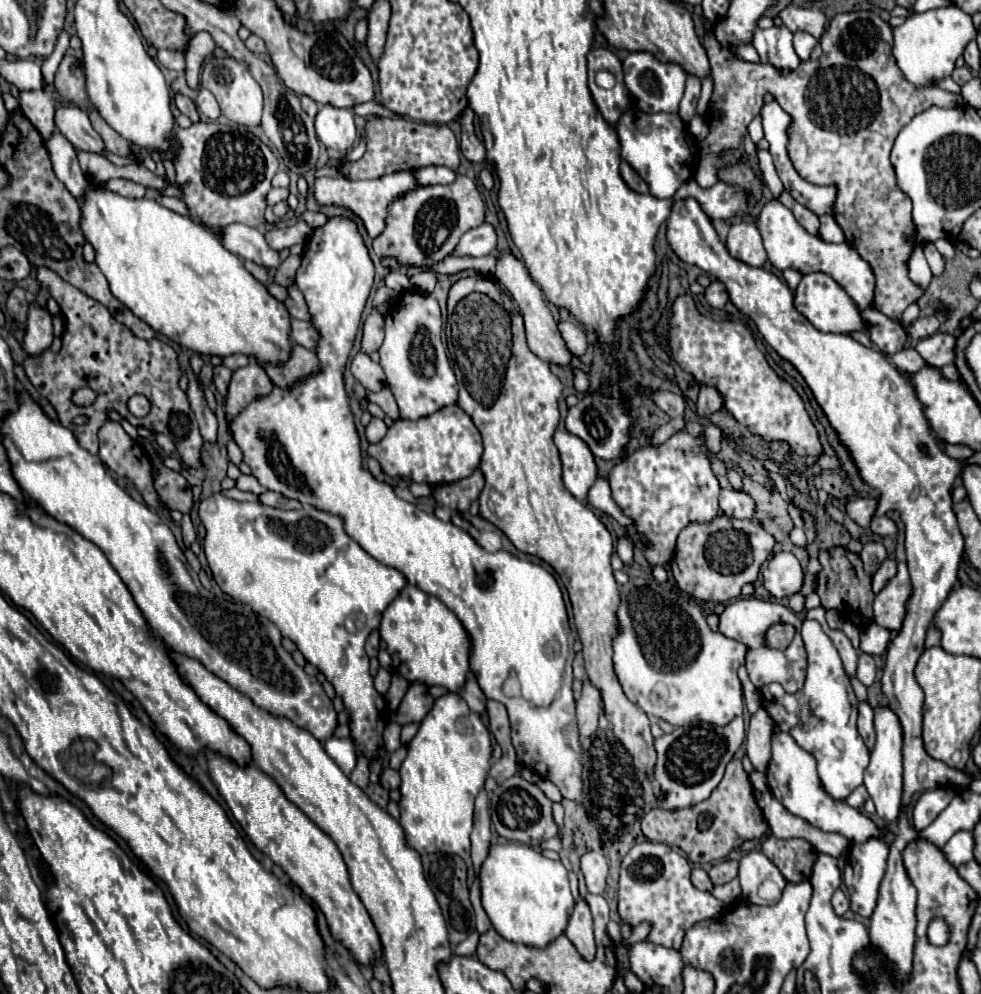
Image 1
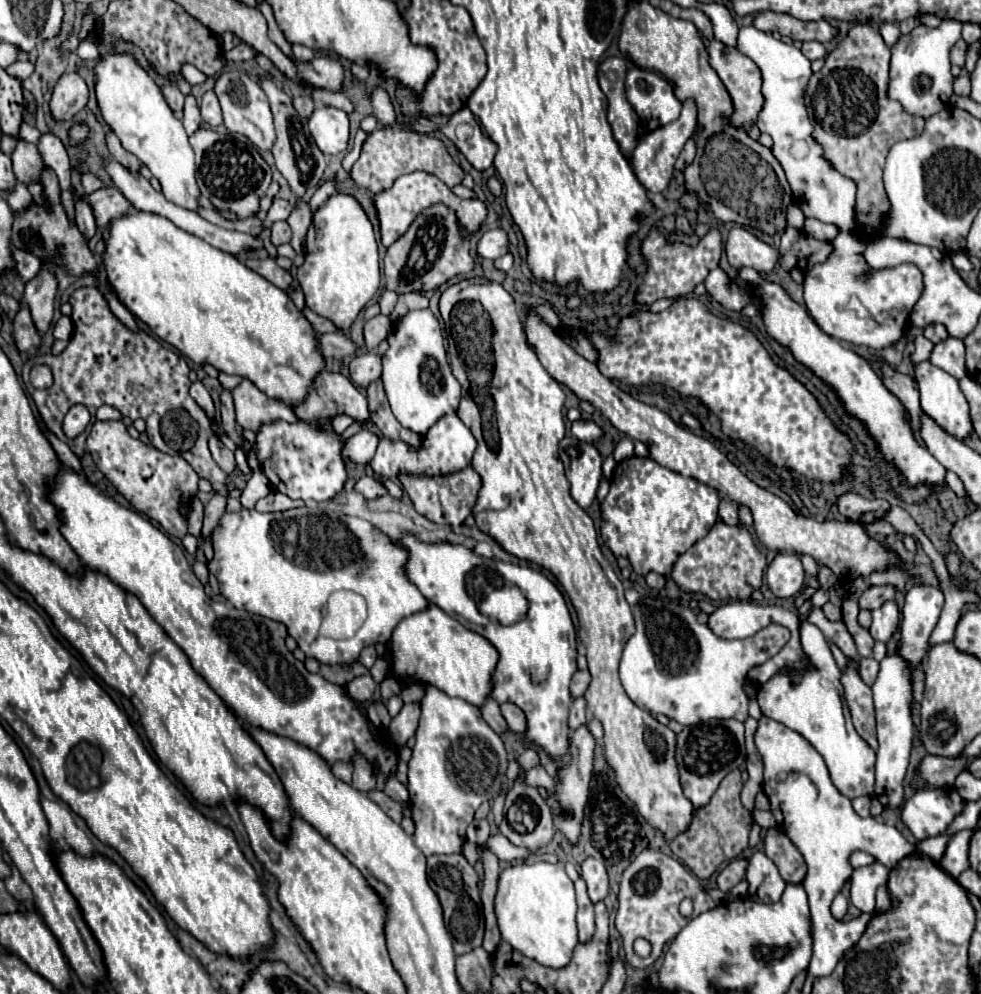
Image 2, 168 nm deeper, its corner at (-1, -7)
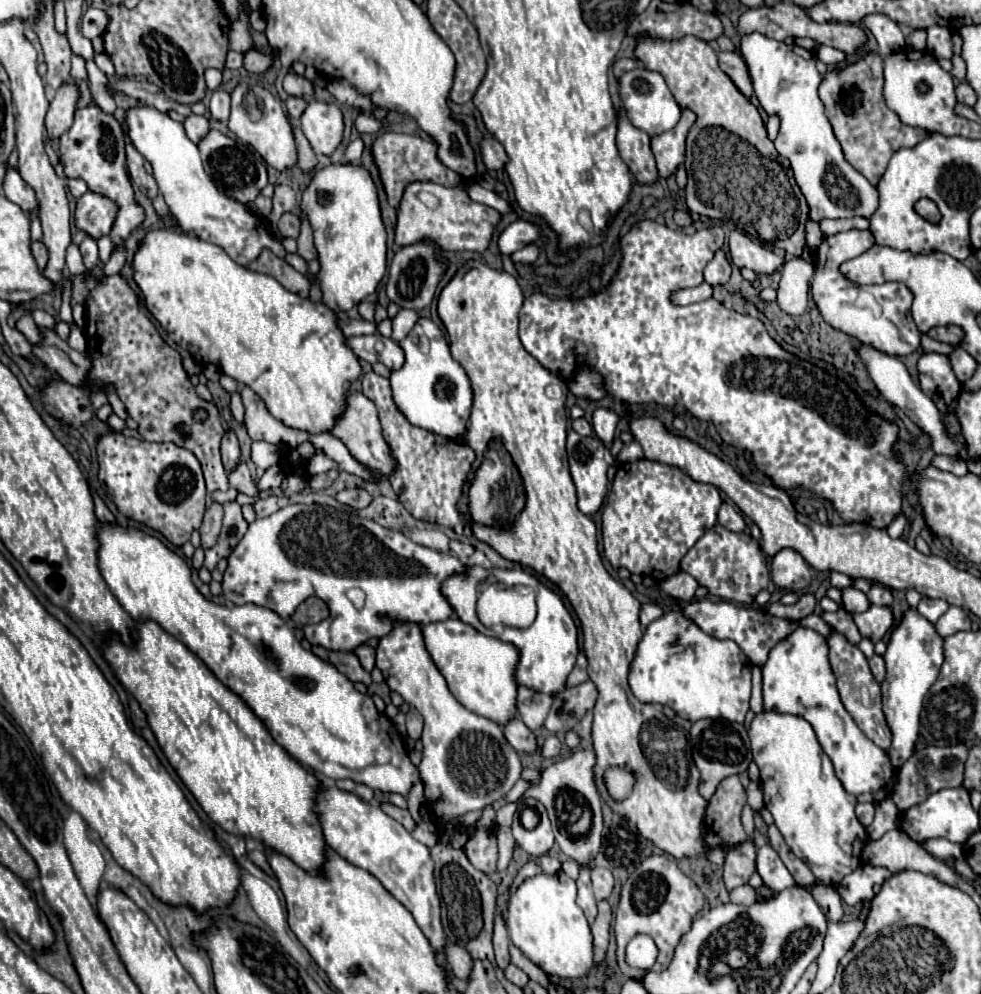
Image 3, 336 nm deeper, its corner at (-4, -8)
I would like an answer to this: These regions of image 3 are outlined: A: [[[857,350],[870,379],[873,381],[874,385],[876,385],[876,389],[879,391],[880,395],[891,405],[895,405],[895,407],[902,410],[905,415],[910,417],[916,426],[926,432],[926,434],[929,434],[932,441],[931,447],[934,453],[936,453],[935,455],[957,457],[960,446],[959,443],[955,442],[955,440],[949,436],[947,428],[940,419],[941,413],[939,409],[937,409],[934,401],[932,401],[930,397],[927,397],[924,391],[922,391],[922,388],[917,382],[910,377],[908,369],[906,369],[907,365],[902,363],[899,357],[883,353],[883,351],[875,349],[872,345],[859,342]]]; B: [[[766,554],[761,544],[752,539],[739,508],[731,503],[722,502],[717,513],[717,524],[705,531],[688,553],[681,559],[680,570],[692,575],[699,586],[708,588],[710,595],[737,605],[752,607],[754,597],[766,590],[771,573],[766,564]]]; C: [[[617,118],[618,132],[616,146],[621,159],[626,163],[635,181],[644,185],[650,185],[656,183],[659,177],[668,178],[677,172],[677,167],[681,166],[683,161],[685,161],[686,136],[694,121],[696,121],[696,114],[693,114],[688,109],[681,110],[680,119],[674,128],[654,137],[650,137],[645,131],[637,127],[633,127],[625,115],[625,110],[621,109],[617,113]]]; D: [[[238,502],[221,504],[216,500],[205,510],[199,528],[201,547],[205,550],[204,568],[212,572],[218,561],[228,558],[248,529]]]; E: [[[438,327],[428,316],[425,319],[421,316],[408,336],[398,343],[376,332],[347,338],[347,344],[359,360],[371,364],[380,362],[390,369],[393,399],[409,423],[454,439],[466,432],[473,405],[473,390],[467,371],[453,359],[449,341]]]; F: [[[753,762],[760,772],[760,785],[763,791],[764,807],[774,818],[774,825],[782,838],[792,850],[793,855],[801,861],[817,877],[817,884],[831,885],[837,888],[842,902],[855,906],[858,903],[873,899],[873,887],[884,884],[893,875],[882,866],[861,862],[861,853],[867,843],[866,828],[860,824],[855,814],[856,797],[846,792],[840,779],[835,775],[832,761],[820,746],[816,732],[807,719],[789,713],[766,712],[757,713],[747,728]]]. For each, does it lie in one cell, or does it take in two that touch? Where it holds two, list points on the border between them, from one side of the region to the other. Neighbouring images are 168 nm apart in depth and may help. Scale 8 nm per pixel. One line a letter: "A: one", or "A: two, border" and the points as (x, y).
A: one
B: two, border (717, 524), (719, 523), (733, 531), (746, 531)
C: two, border (651, 137), (650, 149), (659, 176)
D: two, border (223, 504), (220, 532), (215, 542), (205, 550)
E: two, border (398, 343), (404, 353), (405, 360), (398, 369), (391, 372)
F: two, border (861, 862), (848, 873), (836, 886)

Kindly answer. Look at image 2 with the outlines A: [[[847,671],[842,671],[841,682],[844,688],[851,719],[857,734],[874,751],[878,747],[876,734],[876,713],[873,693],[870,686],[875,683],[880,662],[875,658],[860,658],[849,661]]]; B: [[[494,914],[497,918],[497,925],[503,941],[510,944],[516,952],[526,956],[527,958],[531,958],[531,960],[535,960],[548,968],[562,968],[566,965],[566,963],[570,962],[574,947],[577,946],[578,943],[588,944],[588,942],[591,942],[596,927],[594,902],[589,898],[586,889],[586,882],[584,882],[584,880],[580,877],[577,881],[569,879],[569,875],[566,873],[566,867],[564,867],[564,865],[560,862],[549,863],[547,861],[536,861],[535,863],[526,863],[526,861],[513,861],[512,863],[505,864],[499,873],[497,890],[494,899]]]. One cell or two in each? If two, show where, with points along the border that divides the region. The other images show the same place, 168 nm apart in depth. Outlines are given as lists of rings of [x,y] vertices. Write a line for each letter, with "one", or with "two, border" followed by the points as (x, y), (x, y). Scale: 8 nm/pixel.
A: two, border (858, 661), (858, 676), (869, 686)
B: two, border (574, 881), (573, 889), (577, 904), (575, 925), (578, 942)

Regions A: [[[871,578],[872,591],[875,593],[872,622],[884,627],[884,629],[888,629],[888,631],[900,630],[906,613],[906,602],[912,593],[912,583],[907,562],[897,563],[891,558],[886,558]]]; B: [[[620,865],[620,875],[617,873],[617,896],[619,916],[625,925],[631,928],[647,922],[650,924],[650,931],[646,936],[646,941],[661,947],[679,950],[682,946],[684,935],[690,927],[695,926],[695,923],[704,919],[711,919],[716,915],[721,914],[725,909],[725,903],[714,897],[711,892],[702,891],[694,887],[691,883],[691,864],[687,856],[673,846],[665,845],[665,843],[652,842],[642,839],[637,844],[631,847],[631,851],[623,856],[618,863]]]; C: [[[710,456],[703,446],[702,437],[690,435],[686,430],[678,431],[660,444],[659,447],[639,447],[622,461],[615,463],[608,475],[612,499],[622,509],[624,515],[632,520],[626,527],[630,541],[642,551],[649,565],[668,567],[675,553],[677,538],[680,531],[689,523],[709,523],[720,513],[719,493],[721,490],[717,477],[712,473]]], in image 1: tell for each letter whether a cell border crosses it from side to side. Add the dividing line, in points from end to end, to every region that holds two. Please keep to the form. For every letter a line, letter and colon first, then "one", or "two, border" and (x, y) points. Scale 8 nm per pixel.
A: two, border (897, 563), (895, 574), (875, 594)
B: one
C: one

